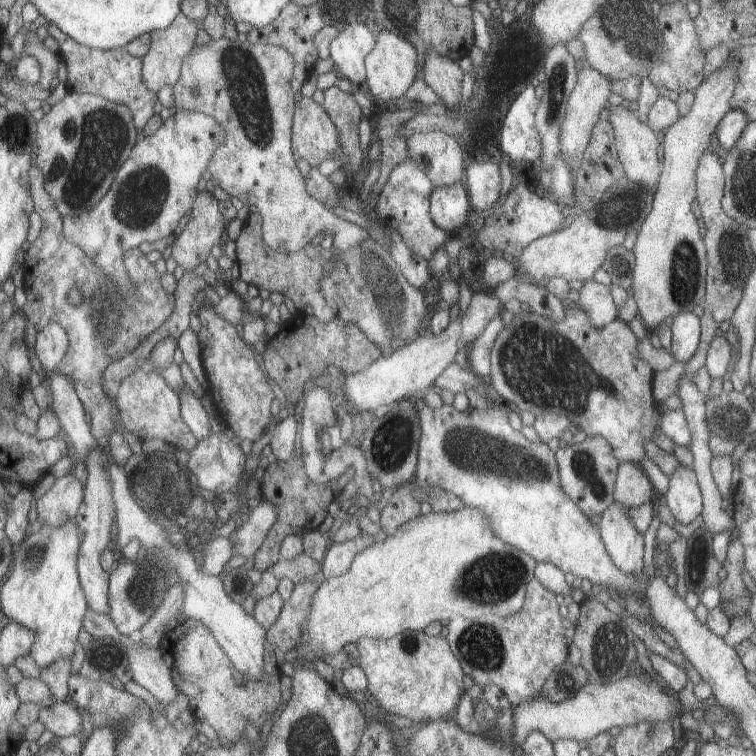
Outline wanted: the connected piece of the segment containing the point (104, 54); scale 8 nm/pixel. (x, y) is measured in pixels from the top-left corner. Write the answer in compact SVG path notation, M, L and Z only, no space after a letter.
M57 24L49 26L49 36L57 38L57 42L61 44L61 58L67 62L67 72L69 72L67 76L69 92L95 94L111 102L131 106L135 114L135 124L139 126L139 130L147 128L147 124L157 116L155 106L161 102L161 96L155 90L151 90L145 82L145 60L143 58L133 56L127 48L117 48L117 50L89 48L77 42L75 38L69 38L67 32Z

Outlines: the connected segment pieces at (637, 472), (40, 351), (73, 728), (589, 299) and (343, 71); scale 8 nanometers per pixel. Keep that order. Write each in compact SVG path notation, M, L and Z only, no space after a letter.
M621 462L615 480L615 502L621 506L643 506L655 502L657 492L649 482L645 470L637 462Z
M51 324L37 334L35 352L45 372L59 368L71 352L71 334L61 324Z
M59 702L53 708L43 710L41 722L59 738L83 734L83 714L75 702Z
M595 280L583 282L583 288L579 290L577 306L583 308L591 326L597 330L603 330L613 320L617 320L617 312L619 312L619 308L613 302L611 288L603 286Z
M349 22L339 36L331 42L331 60L339 68L339 78L347 78L355 88L363 88L363 80L367 78L365 58L371 50L375 50L377 38L369 32L369 26L365 22Z

